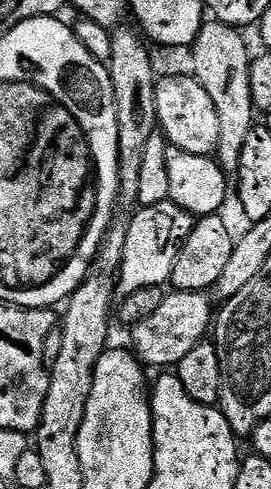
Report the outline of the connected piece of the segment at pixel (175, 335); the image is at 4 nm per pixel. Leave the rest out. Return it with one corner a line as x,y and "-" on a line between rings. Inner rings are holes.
176,291
164,294
160,307
145,321
136,323
130,328
130,346
133,354
140,364
159,369
178,368
181,357
190,353
193,345
204,342
213,327
213,307
211,311
210,294
201,291
-
135,346
135,347
134,347
-
148,363
148,364
147,364

